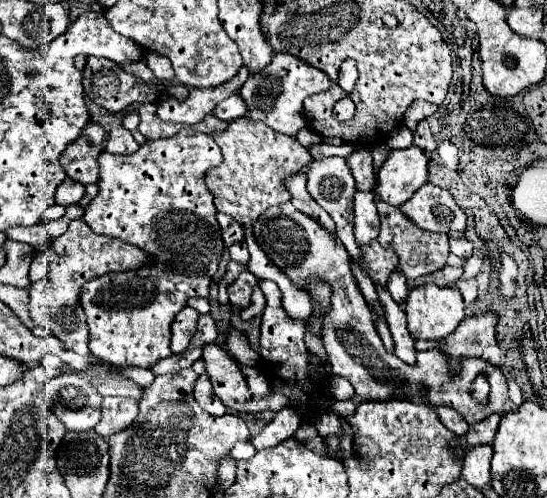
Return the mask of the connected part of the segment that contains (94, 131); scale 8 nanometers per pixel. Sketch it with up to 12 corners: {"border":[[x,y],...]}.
{"border":[[93,120],[59,158],[69,178],[99,180],[107,132]]}

